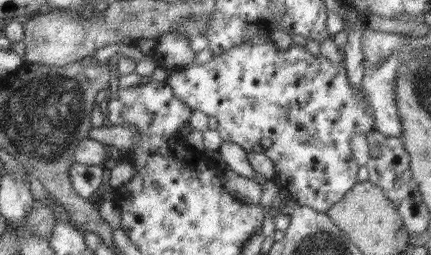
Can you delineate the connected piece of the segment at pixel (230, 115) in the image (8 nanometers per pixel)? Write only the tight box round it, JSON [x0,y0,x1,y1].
[167,41,375,213]

